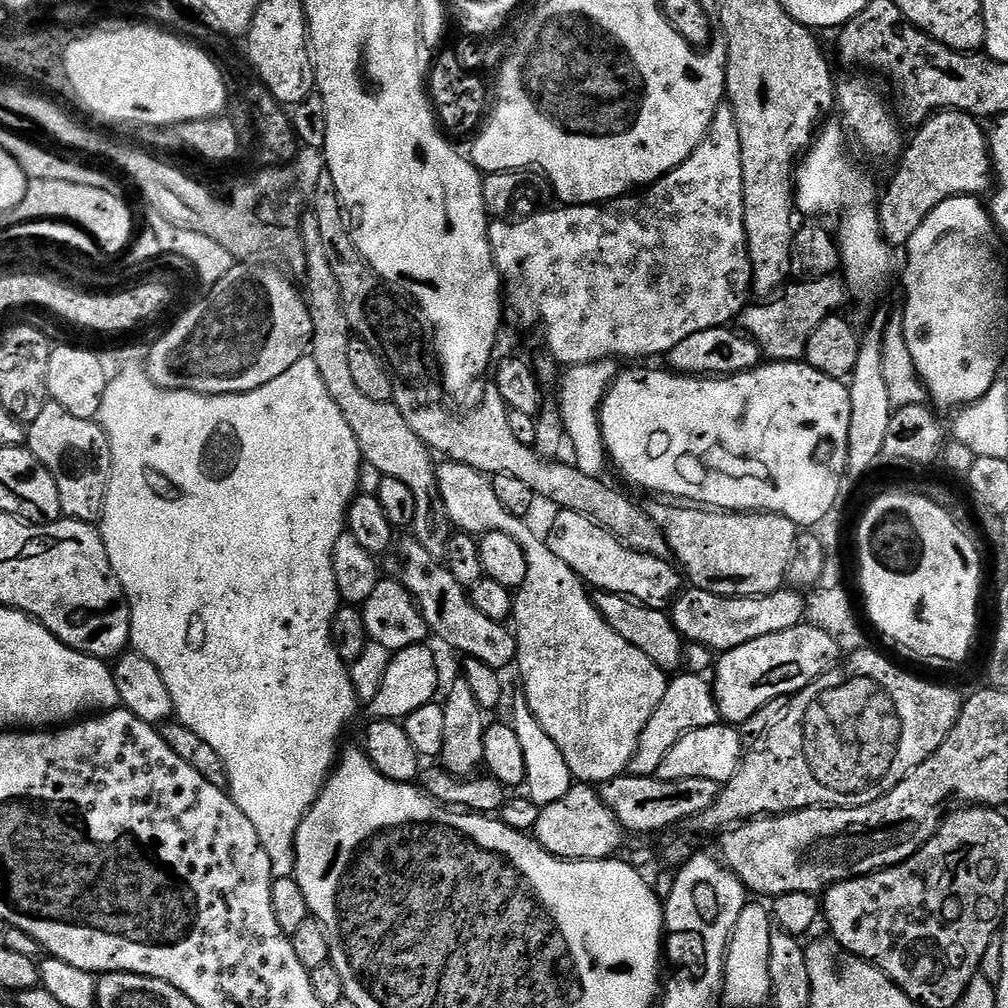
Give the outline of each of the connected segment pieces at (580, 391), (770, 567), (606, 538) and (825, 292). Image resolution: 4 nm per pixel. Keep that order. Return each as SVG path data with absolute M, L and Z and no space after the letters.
M615 359L599 360L593 364L573 364L564 376L564 385L560 388L558 403L564 434L570 448L576 451L574 463L582 474L590 474L590 478L601 478L605 475L604 467L609 467L610 461L604 450L604 441L600 439L600 403L611 388L613 380L618 375Z
M660 503L664 504L647 505L648 517L664 535L669 553L691 587L713 592L716 596L765 596L785 587L788 563L792 561L798 535L798 525L790 522L790 518L776 512L722 512L703 506Z
M563 510L555 515L546 531L550 550L554 550L554 554L558 554L558 558L562 558L585 584L602 592L628 596L651 608L663 609L676 599L682 588L682 572L671 559L663 560L630 550L588 516Z
M833 274L817 280L797 279L775 298L749 303L747 308L740 311L738 328L759 346L761 357L765 361L800 362L804 359L810 334L818 330L818 322L822 322L822 318L835 316L841 311L844 296L846 297L846 285L839 275Z

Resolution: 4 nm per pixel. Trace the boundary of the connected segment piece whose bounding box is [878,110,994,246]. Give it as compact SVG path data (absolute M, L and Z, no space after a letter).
M949 110L928 117L915 129L916 137L907 141L898 160L900 165L878 200L884 241L893 246L907 245L914 230L942 202L955 196L979 197L980 192L987 193L993 187L992 155L988 152L986 128L980 124L977 117Z

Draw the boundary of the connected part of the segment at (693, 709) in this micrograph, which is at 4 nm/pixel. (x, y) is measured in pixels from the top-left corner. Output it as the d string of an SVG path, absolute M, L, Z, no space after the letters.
M692 672L673 675L669 679L666 694L662 694L662 702L658 702L650 722L646 722L646 730L642 730L638 738L638 746L628 763L627 775L655 776L658 766L662 766L662 758L666 758L670 746L674 746L682 734L718 723L721 723L720 711L711 683L704 676L696 676Z

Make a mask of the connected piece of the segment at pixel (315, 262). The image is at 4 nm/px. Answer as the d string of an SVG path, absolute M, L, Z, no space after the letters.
M308 210L300 218L300 243L304 248L304 284L310 318L314 322L310 355L318 366L318 374L322 374L322 382L326 382L326 390L330 390L330 398L338 402L338 410L342 410L342 418L350 422L350 430L354 430L354 438L360 447L363 463L368 464L380 476L398 478L398 482L406 482L414 494L414 522L410 529L411 535L418 543L426 546L430 554L437 558L443 557L446 542L454 531L440 503L438 478L436 477L437 461L432 449L427 448L410 430L406 418L391 402L374 402L374 398L366 398L358 386L354 386L354 377L350 371L348 347L353 337L348 331L346 316L342 310L342 296L338 290L338 281L330 270L330 261L326 259L326 249L322 247L322 233L318 227L315 212Z

